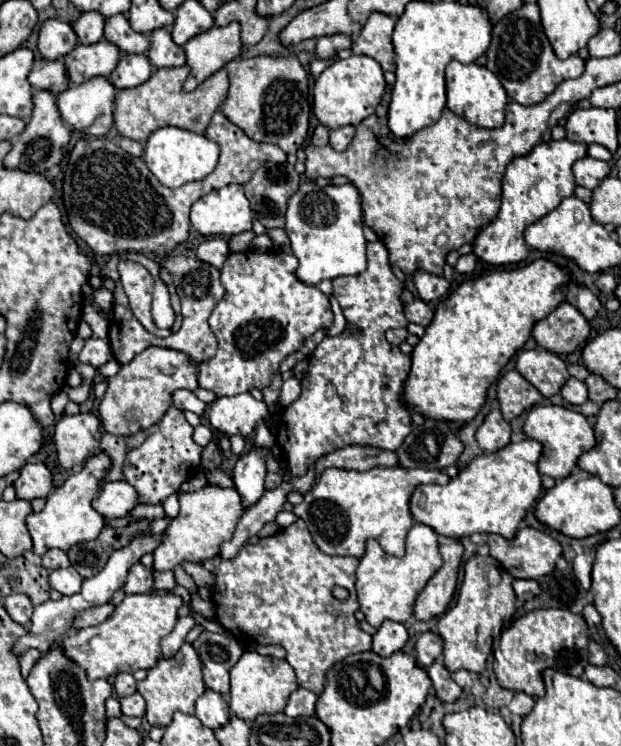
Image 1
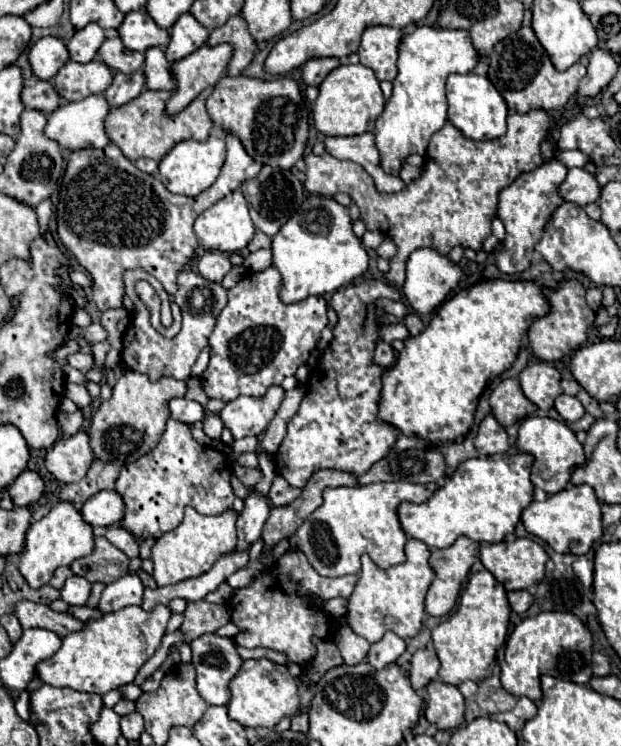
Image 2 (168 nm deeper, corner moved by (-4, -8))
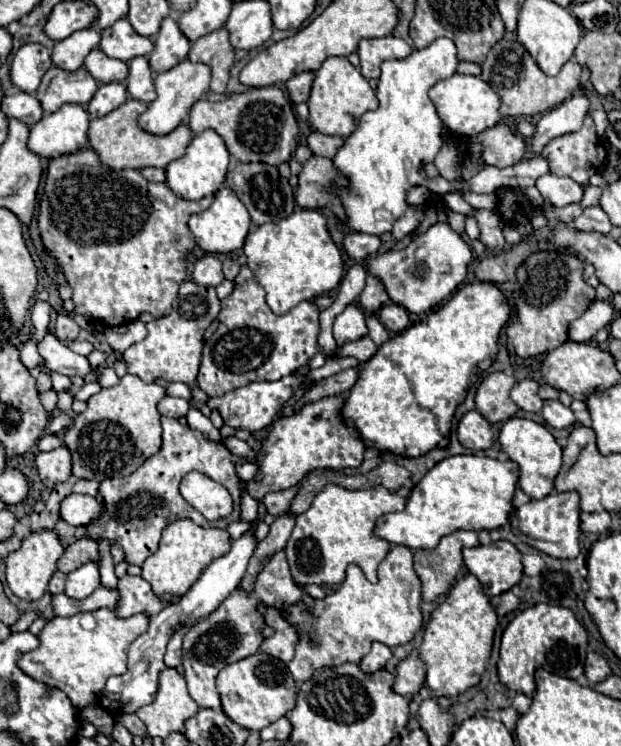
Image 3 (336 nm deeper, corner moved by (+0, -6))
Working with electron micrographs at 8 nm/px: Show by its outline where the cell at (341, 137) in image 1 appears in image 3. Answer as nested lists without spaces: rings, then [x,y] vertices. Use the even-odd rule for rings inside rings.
[[[312,132],[308,136],[308,146],[316,156],[326,156],[326,158],[334,158],[336,152],[342,148],[344,138],[340,136],[326,136],[320,132]]]

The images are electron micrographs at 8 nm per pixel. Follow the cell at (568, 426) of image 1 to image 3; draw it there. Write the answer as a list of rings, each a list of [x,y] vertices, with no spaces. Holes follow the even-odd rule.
[[[510,418],[502,426],[498,434],[498,442],[502,450],[510,456],[510,460],[514,460],[520,466],[518,484],[530,498],[538,500],[554,490],[554,480],[562,468],[562,446],[556,442],[556,438],[546,426],[526,418]]]

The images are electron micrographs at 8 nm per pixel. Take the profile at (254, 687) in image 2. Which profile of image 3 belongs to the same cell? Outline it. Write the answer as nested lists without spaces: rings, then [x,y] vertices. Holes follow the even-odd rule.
[[[262,652],[228,664],[228,668],[220,672],[216,686],[226,716],[248,730],[262,730],[270,726],[278,718],[286,716],[296,704],[296,684],[288,666],[282,660],[264,656]]]

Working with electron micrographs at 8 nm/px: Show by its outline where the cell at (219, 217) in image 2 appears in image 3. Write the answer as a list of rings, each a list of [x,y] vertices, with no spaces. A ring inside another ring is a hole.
[[[222,188],[216,194],[214,204],[210,208],[206,208],[204,212],[194,214],[190,218],[188,226],[190,226],[198,246],[204,252],[210,252],[210,254],[230,254],[230,252],[240,250],[244,246],[244,240],[246,240],[246,234],[248,234],[248,228],[250,228],[250,214],[248,214],[246,206],[240,202],[240,198],[236,196],[234,190]]]

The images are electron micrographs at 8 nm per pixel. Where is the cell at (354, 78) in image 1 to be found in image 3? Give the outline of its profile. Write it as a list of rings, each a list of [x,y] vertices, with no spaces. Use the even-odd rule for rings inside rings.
[[[332,56],[322,64],[320,70],[316,70],[312,94],[308,98],[308,108],[310,108],[308,122],[314,130],[322,134],[348,138],[356,130],[360,116],[368,110],[378,108],[378,98],[376,92],[370,88],[368,80],[360,74],[356,66],[348,62],[348,58]]]

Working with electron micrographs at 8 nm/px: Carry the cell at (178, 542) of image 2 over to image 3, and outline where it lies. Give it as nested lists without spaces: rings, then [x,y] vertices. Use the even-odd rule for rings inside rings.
[[[190,518],[176,520],[168,524],[168,528],[162,532],[162,540],[158,550],[142,564],[142,578],[152,586],[156,596],[164,600],[178,600],[178,594],[188,592],[188,588],[200,578],[204,568],[224,556],[232,544],[232,538],[228,530],[224,528],[202,528],[194,524]]]

